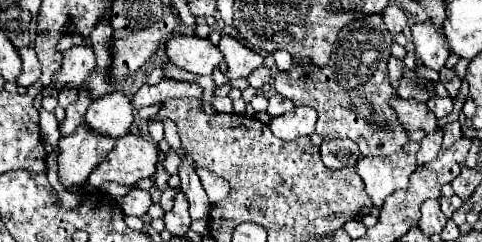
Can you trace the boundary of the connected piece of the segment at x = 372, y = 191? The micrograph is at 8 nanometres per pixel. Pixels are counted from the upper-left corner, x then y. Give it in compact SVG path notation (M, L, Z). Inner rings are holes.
M407 142L399 152L391 156L365 156L357 162L357 172L365 182L365 190L375 208L383 206L383 200L395 190L403 190L409 184L409 176L415 172L415 152L419 142Z

